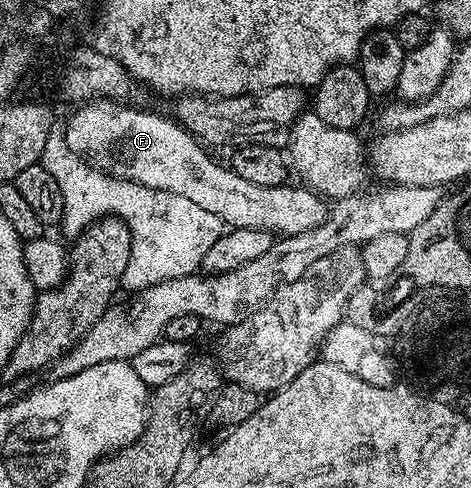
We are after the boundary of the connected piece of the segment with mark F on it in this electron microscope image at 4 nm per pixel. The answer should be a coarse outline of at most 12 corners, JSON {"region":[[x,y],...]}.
{"region":[[111,100],[64,143],[113,178],[177,194],[229,227],[322,224],[303,185],[250,184],[171,117]]}

